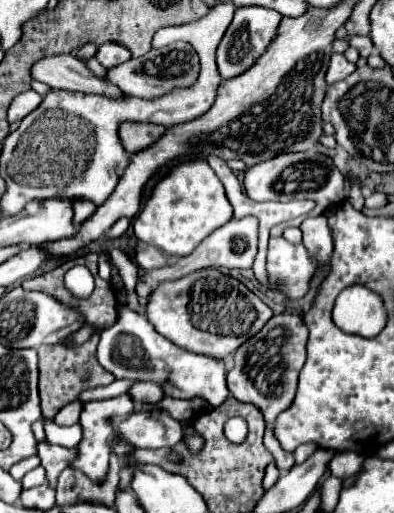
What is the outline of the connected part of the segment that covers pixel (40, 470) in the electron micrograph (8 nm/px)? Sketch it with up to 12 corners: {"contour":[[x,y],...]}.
{"contour":[[43,466],[33,468],[21,480],[23,488],[47,482]]}

